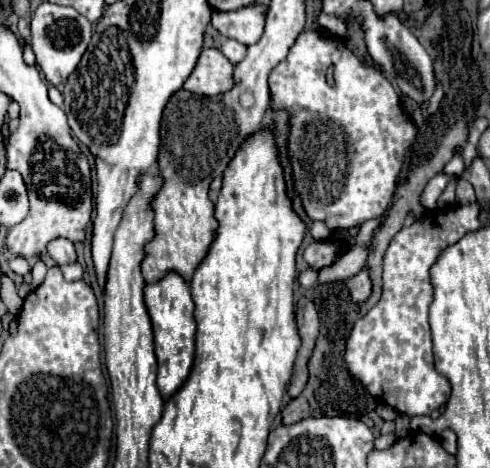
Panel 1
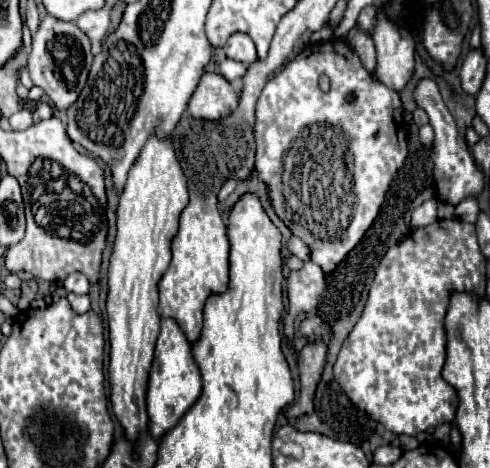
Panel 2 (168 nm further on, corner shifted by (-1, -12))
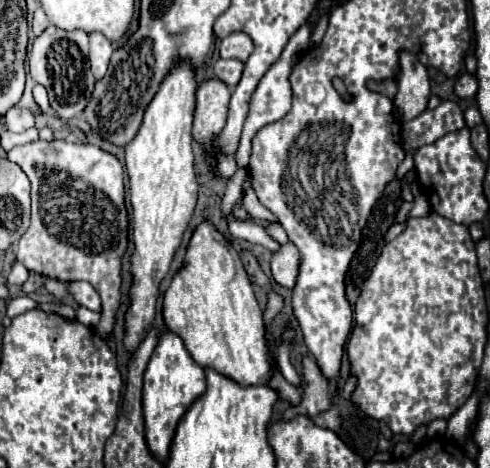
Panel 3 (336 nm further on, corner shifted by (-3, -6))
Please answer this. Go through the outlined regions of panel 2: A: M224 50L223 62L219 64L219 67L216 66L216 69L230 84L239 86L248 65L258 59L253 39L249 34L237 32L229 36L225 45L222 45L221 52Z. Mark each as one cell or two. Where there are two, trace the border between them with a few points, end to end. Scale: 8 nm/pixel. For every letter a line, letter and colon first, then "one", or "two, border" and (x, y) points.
A: two, border (223, 56), (236, 59), (246, 67)

